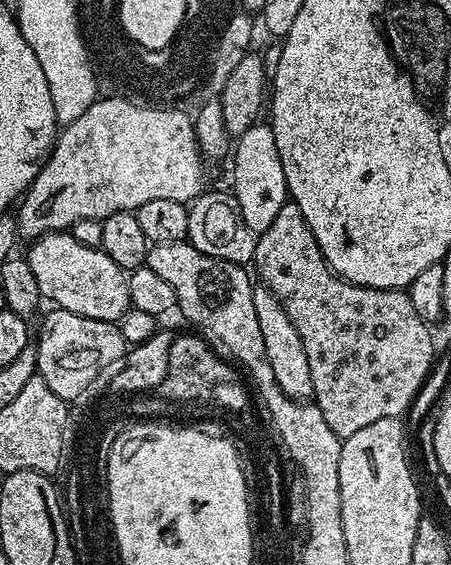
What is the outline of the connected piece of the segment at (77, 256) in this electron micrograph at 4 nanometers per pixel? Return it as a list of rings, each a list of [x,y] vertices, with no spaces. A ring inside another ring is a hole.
[[[67,230],[46,231],[30,246],[33,247],[30,248],[29,255],[27,255],[29,270],[36,276],[37,285],[41,282],[49,285],[48,293],[53,294],[54,300],[61,305],[62,311],[85,314],[89,318],[98,318],[104,322],[117,322],[128,310],[131,310],[126,273],[111,260],[109,254],[106,254],[104,250],[83,244]]]

